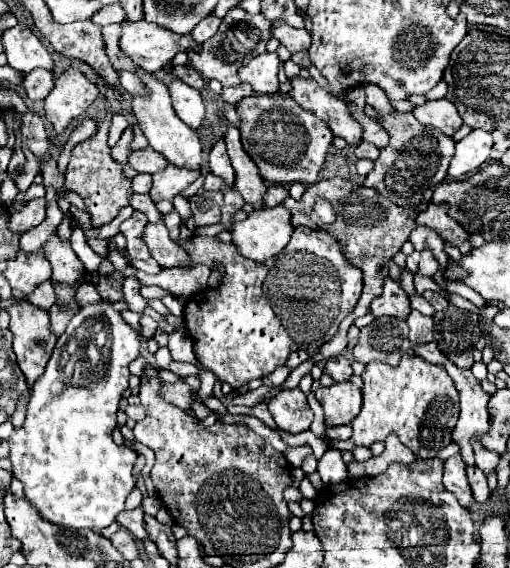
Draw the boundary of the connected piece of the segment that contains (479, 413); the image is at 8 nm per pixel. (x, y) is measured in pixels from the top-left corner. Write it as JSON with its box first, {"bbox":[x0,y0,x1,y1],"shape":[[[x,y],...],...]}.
{"bbox":[414,342,490,466],"shape":[[[426,342],[422,346],[414,346],[414,354],[426,358],[428,362],[434,362],[434,364],[442,364],[446,368],[446,372],[450,374],[450,378],[454,380],[456,384],[456,390],[460,392],[460,418],[456,422],[456,428],[454,428],[454,440],[458,446],[460,446],[460,454],[462,454],[462,460],[468,464],[468,466],[474,466],[474,450],[472,450],[472,444],[470,440],[476,438],[478,442],[482,442],[482,436],[488,432],[490,428],[490,410],[488,410],[488,400],[490,400],[490,394],[486,394],[482,388],[480,388],[480,382],[472,376],[470,370],[460,370],[456,368],[436,346],[436,342]]]}

